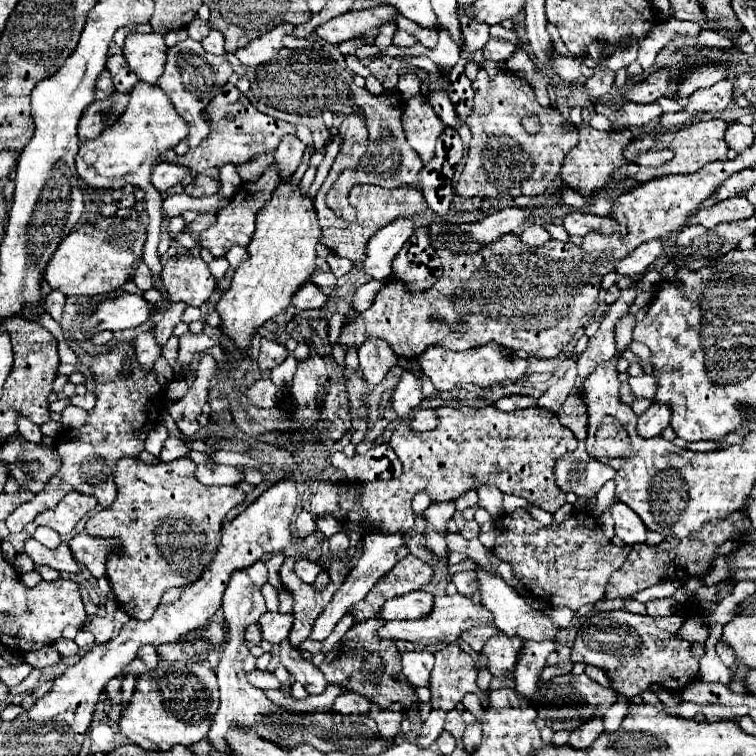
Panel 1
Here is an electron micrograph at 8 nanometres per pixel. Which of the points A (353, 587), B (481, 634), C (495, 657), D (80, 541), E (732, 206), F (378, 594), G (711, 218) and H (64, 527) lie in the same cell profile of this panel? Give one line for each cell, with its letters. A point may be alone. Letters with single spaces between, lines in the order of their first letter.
A
B
C
D
E G
F
H

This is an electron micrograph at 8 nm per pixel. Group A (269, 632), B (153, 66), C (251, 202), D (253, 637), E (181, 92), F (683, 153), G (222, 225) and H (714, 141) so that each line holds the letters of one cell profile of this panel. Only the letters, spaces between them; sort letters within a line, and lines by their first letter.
A
B
C G
D
E
F H

